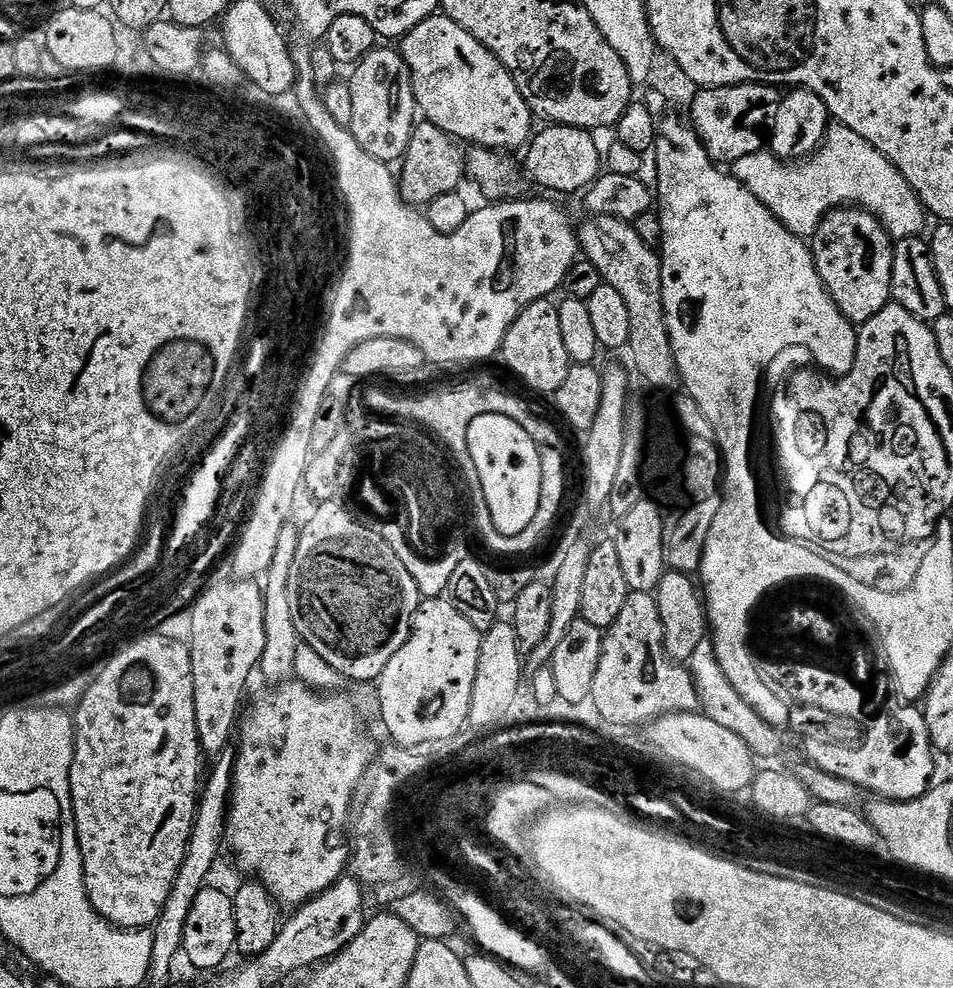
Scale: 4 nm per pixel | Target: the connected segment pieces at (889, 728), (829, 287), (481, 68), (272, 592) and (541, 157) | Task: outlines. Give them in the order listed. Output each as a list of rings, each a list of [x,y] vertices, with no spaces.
[[[898,696],[885,699],[885,710],[862,735],[860,743],[824,738],[812,738],[807,742],[809,763],[832,777],[850,782],[859,791],[870,792],[868,794],[877,799],[912,801],[932,786],[936,756],[924,713],[917,705],[905,702]]]
[[[845,206],[825,214],[810,238],[810,247],[824,288],[853,326],[874,318],[892,300],[894,241],[879,220],[863,208]]]
[[[437,14],[426,18],[408,35],[403,37],[402,55],[409,73],[412,75],[413,94],[416,99],[416,107],[419,115],[427,123],[441,128],[445,134],[457,141],[469,140],[472,146],[490,148],[493,150],[512,150],[508,148],[523,149],[529,143],[533,135],[534,117],[532,111],[526,106],[514,78],[498,62],[498,58],[474,34],[466,34],[458,22],[454,22],[449,16]]]
[[[289,522],[280,530],[273,560],[264,575],[263,591],[263,628],[266,632],[266,644],[263,647],[262,658],[259,662],[259,673],[263,674],[266,683],[283,683],[293,673],[295,644],[300,641],[290,618],[289,599],[286,596],[286,583],[289,581],[291,563],[294,562],[295,551],[300,537],[299,527]]]
[[[554,124],[544,126],[544,128],[535,133],[531,137],[530,143],[527,145],[528,152],[528,168],[526,164],[526,172],[529,177],[533,176],[538,183],[544,188],[549,188],[552,192],[580,192],[591,189],[596,183],[602,172],[603,157],[602,148],[596,145],[596,140],[591,131],[587,128],[575,128],[574,126],[566,126],[565,124]]]

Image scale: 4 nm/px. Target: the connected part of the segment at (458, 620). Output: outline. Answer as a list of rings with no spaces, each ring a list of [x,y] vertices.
[[[441,598],[441,600],[425,599],[416,608],[416,613],[412,616],[412,629],[402,646],[402,650],[398,650],[398,654],[394,654],[394,658],[390,658],[390,662],[386,662],[386,670],[382,670],[378,681],[378,687],[380,687],[380,716],[384,719],[385,730],[393,736],[391,739],[400,747],[416,749],[420,743],[438,742],[440,739],[450,738],[452,735],[458,735],[468,724],[470,698],[474,690],[474,678],[478,674],[478,654],[480,653],[480,641],[482,639],[481,629],[476,629],[468,620],[471,619],[447,598]]]

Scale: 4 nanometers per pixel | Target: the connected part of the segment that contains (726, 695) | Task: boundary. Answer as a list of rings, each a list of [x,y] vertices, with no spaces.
[[[705,638],[698,644],[688,661],[688,669],[695,685],[699,711],[704,716],[742,738],[747,743],[747,748],[750,749],[753,757],[757,759],[770,760],[781,754],[784,748],[781,731],[766,723],[752,707],[740,698],[740,694],[728,682],[728,678],[724,676],[722,668],[717,663],[711,639]]]

